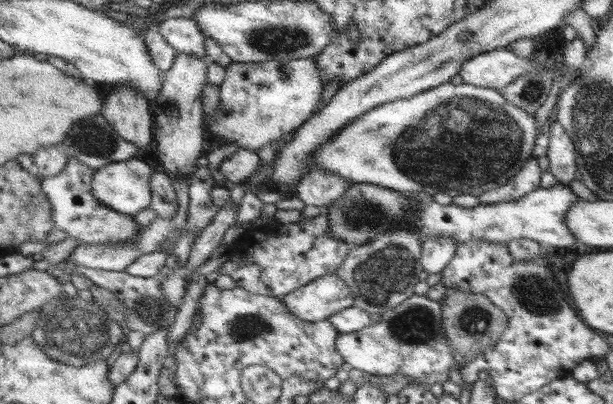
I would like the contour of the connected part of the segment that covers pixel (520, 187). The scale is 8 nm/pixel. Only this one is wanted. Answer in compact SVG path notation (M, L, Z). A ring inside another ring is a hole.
M529 159L511 179L505 179L503 185L489 189L485 193L481 193L477 197L479 205L491 205L491 203L509 203L509 201L517 201L519 197L527 195L529 191L539 189L539 167L537 167L537 159Z

